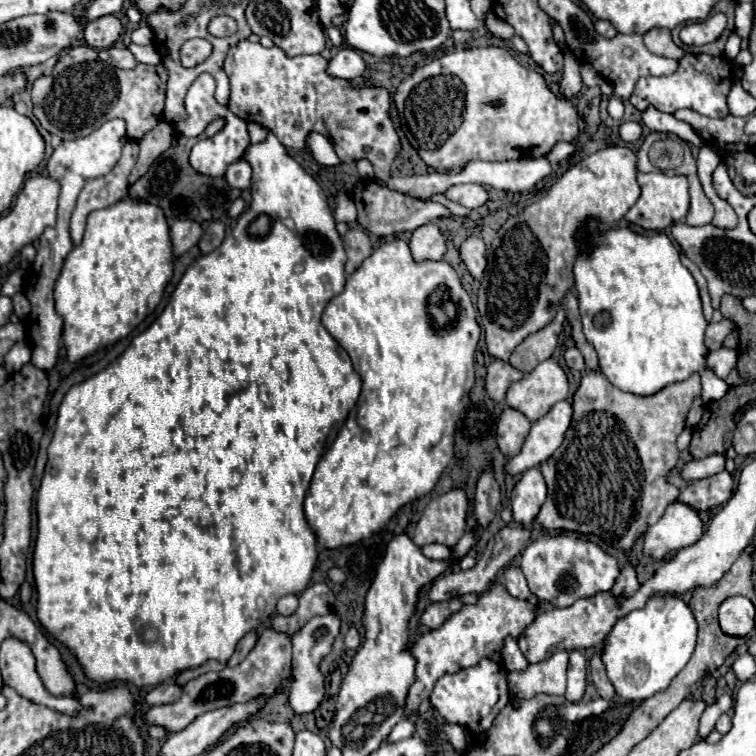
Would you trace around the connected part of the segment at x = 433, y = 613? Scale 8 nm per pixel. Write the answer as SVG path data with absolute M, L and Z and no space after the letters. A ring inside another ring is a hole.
M450 599L450 601L442 601L442 603L430 603L424 613L420 615L420 623L436 629L440 627L440 623L444 623L444 619L448 619L448 615L452 615L454 611L458 611L462 607L460 599Z

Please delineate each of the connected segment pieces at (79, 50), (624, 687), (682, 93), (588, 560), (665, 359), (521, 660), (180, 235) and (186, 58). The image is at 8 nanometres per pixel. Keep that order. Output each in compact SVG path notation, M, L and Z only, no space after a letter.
M88 45L70 47L60 55L50 75L42 75L32 85L34 117L40 125L60 139L78 139L96 131L102 123L114 117L126 121L128 137L140 139L150 131L164 109L166 97L166 69L164 65L138 65L136 69L124 71L104 63L98 51Z
M654 595L644 609L636 609L626 617L618 619L602 647L602 663L606 667L608 679L612 681L616 693L626 701L644 701L656 693L668 689L672 679L686 667L696 645L696 619L690 607L676 595Z
M700 53L700 55L686 55L678 63L680 63L678 71L668 77L650 75L650 77L638 79L634 93L630 97L630 103L638 111L644 111L646 107L652 105L664 113L674 113L678 109L692 109L700 115L716 117L716 119L722 119L724 115L728 115L726 97L734 81L734 71L732 71L730 61L724 55L712 57L712 55Z
M544 535L548 539L534 539L520 555L520 569L526 575L530 591L540 601L550 601L556 607L568 607L580 597L590 597L598 591L612 589L620 569L612 555L604 553L598 545L582 539L568 539L564 535Z
M588 219L578 231L580 253L574 263L574 287L578 293L584 335L598 353L602 373L620 391L628 391L634 395L652 395L668 383L684 381L694 371L698 371L704 379L702 399L706 403L722 399L728 393L730 385L704 367L704 359L708 355L708 349L704 347L706 319L702 315L698 285L692 273L680 263L680 251L664 233L646 237L638 235L630 227L610 227L602 231L598 229L600 225L602 223L598 219Z
M506 639L506 645L504 645L504 667L506 671L526 671L528 669L528 659L524 657L524 653L520 651L518 643L514 639Z
M176 219L176 221L170 221L168 225L170 225L170 239L172 239L174 257L180 257L182 253L186 253L192 245L198 243L198 239L202 235L202 227L196 221Z
M190 39L188 43L184 43L184 47L180 49L180 59L182 63L190 63L190 67L200 65L208 55L212 53L212 45L206 39Z

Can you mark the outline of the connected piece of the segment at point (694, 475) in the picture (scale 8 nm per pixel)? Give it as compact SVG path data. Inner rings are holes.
M714 453L714 455L708 455L704 459L692 459L690 463L686 463L682 469L682 477L686 481L696 481L696 479L716 475L720 471L724 471L724 455Z

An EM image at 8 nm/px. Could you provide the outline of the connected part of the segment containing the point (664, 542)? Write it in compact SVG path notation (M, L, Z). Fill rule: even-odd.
M670 503L664 515L646 529L644 553L652 559L664 559L682 547L696 543L704 535L704 523L698 511L686 503Z

